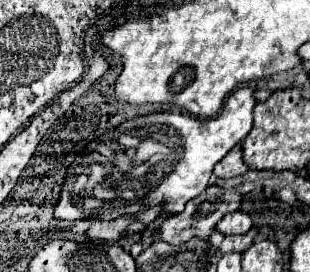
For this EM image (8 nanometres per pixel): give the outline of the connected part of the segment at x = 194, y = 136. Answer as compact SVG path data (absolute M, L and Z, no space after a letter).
M238 88L234 90L228 100L224 102L222 110L208 120L194 118L190 114L172 110L172 112L152 112L146 116L136 116L132 120L122 122L120 126L142 126L142 122L166 122L166 126L174 126L174 134L178 134L178 142L182 142L182 154L174 158L174 170L170 174L162 174L158 178L158 188L146 194L144 202L148 206L162 206L162 214L180 214L192 198L202 194L212 184L212 168L236 146L244 140L252 128L252 108L254 108L254 90L252 88Z

